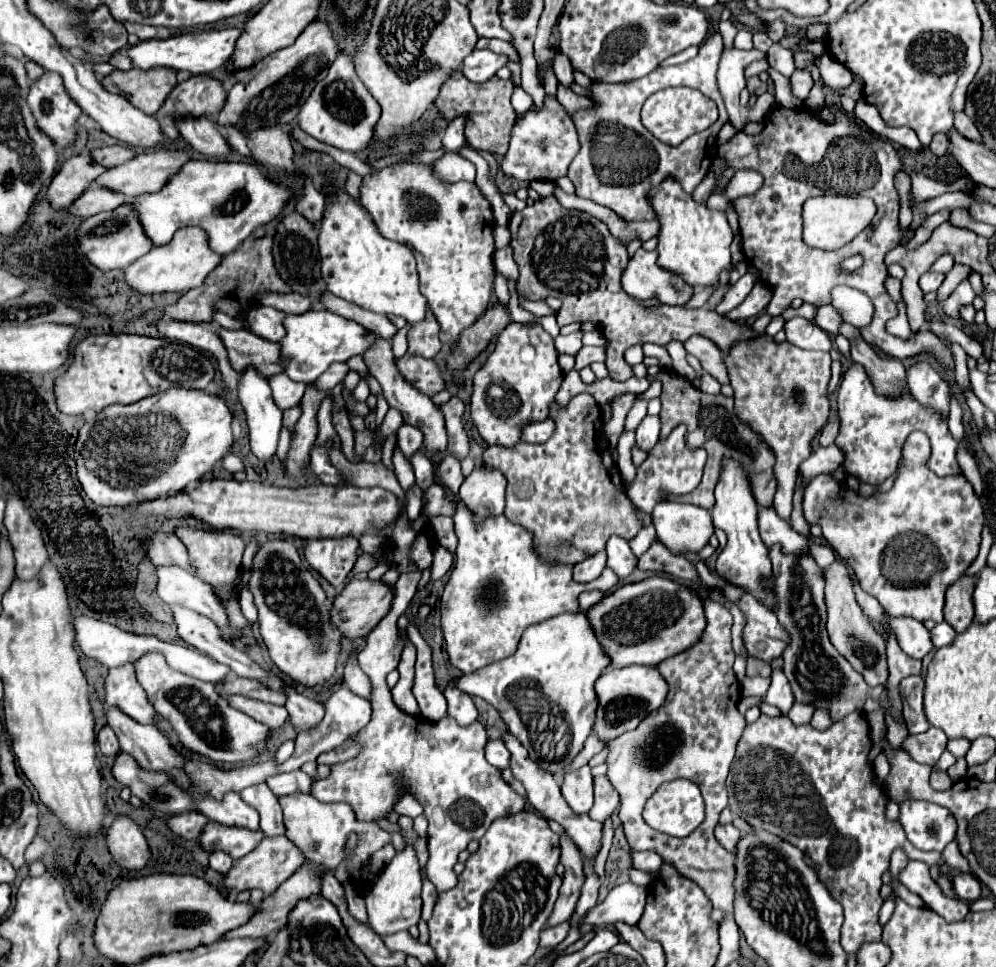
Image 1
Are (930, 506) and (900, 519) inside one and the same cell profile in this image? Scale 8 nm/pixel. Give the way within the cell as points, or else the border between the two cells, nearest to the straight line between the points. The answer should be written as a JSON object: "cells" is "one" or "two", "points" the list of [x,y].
{"cells":"one","points":[[927,523]]}

